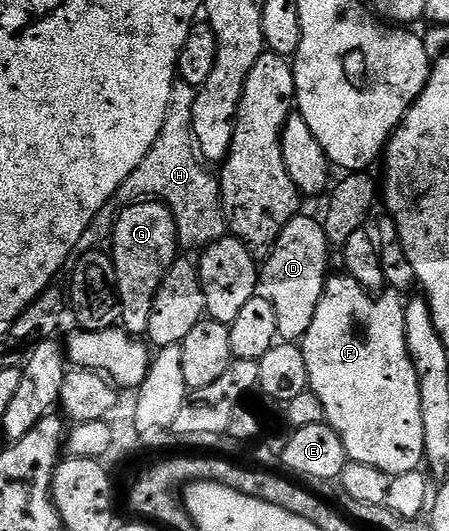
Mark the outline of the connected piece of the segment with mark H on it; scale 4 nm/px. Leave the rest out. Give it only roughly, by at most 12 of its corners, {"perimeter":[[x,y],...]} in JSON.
{"perimeter":[[174,84],[143,163],[117,188],[173,212],[178,246],[225,239],[218,174],[195,139],[197,90]]}

